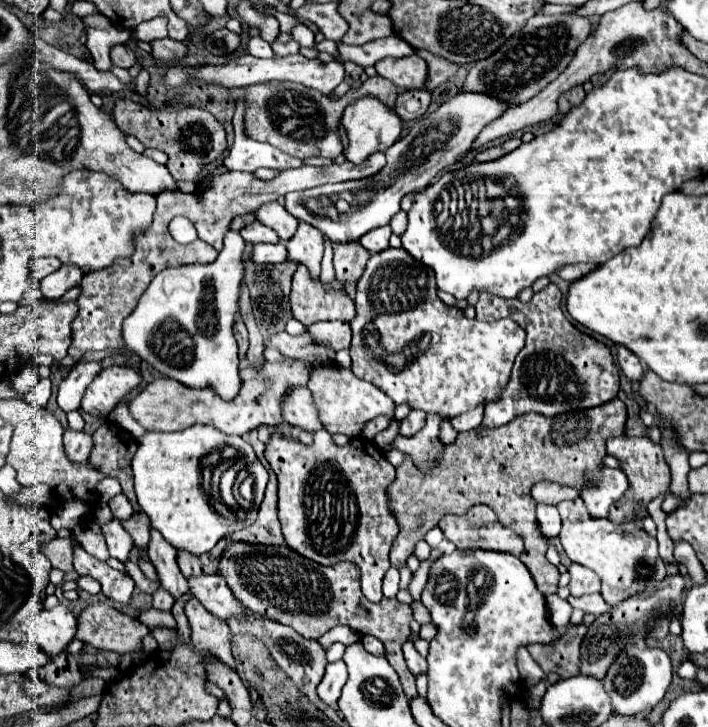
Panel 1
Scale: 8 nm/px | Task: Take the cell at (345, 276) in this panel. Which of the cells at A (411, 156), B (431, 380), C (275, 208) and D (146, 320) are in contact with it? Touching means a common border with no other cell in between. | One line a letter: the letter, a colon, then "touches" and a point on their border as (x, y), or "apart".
A: touches (345, 242)
B: touches (365, 268)
C: apart
D: apart

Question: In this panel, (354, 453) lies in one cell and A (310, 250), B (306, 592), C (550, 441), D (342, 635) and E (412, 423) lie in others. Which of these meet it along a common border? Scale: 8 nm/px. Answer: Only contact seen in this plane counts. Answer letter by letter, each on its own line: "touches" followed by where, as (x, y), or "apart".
A: apart
B: touches (333, 565)
C: touches (394, 517)
D: apart
E: apart

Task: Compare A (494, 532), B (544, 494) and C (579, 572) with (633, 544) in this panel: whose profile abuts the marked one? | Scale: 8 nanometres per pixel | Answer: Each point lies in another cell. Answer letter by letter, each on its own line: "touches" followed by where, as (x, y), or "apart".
A: apart
B: touches (567, 500)
C: touches (591, 570)

